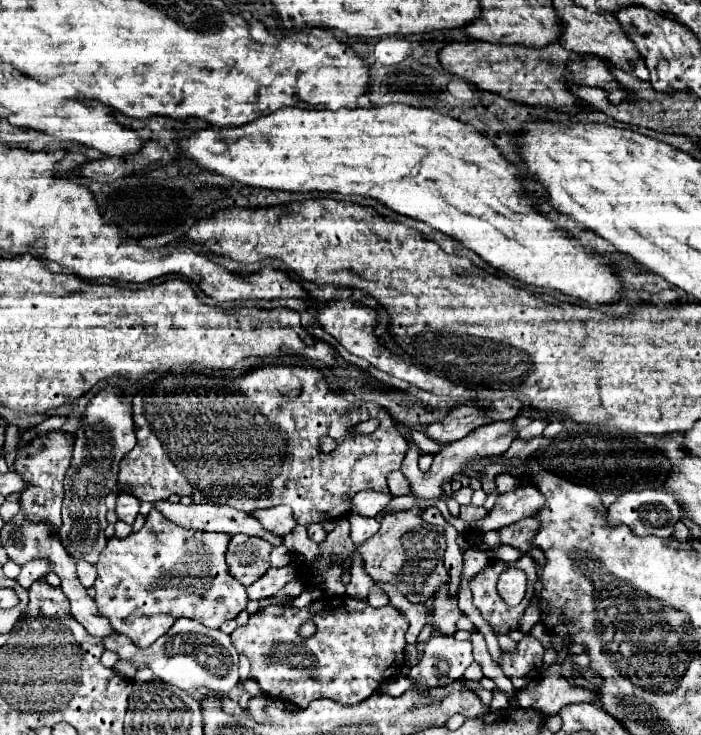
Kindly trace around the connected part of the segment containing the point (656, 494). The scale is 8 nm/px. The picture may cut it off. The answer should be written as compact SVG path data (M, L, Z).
M642 490L642 492L626 492L608 508L610 524L626 524L636 536L670 536L676 522L682 518L682 508L676 504L676 498L666 490Z

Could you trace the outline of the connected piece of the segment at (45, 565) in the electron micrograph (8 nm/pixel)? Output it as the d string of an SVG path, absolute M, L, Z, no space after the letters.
M32 560L22 566L22 572L18 574L16 582L20 582L22 588L30 588L32 582L36 582L40 576L46 576L52 570L48 560Z

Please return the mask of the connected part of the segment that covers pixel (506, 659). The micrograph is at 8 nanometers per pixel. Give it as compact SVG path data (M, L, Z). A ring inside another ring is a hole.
M526 636L516 644L514 650L502 650L500 668L512 680L514 688L522 690L528 686L528 674L542 670L542 656L542 644L536 638Z

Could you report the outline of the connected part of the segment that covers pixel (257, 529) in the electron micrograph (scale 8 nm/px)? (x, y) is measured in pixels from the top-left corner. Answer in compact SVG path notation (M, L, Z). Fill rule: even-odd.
M168 500L156 502L156 508L168 516L172 522L194 528L194 530L210 530L210 532L226 532L226 534L246 534L246 536L258 536L272 546L280 546L282 538L262 528L262 524L250 514L242 512L230 506L214 506L214 504L190 504L182 506L170 504Z

